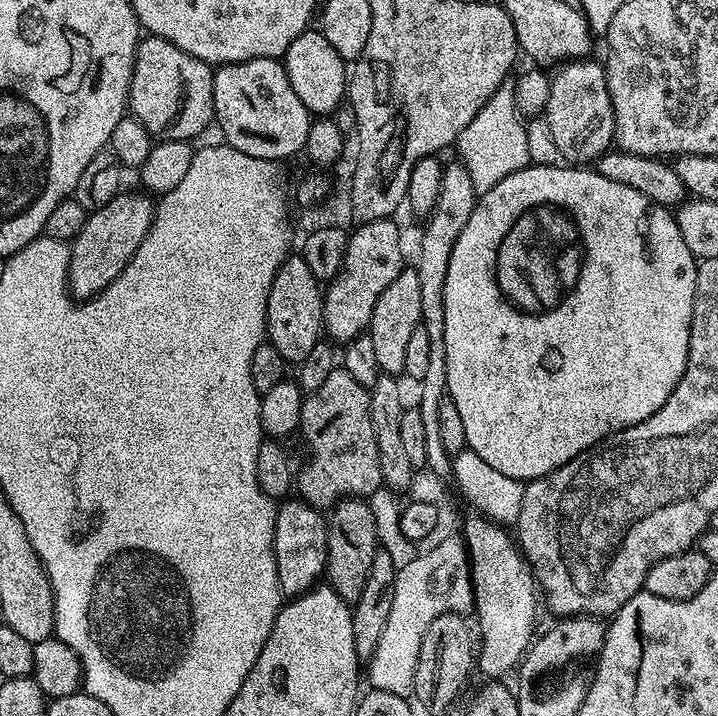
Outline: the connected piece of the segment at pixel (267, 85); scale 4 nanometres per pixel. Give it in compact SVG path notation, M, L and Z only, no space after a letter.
M254 58L241 64L222 64L213 71L214 82L214 117L220 123L223 139L232 148L242 150L242 154L250 154L254 158L284 162L287 156L304 152L304 143L312 125L310 113L302 106L298 94L294 94L294 86L290 86L290 78L286 78L286 70L279 59Z

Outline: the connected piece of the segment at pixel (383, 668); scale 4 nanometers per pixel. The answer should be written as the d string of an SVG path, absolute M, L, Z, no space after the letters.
M453 535L425 553L419 553L414 562L396 570L394 602L378 650L374 650L366 664L366 680L373 689L408 698L413 695L415 667L419 648L427 627L439 615L467 613L473 607L472 566L468 562L468 545L459 535Z

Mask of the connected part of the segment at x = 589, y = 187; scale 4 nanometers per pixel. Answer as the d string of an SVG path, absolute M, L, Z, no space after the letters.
M535 164L502 178L502 182L498 182L498 186L494 186L494 190L483 193L477 199L473 213L470 214L461 233L458 234L457 241L454 242L444 290L447 395L454 402L454 406L458 406L458 415L462 418L462 427L466 430L467 451L478 454L478 458L482 458L482 462L494 466L494 470L506 474L506 478L514 478L521 482L537 480L566 466L566 462L570 462L580 452L585 452L587 448L593 448L595 444L602 442L607 436L614 435L615 432L621 432L630 426L638 426L638 422L646 422L646 418L650 418L650 414L654 414L658 410L662 410L662 406L666 406L666 398L670 398L670 394L674 394L674 390L686 370L688 347L690 346L690 322L692 321L694 290L696 289L696 265L698 263L696 257L690 254L686 242L682 242L682 234L676 225L675 215L665 205L650 202L650 198L646 198L646 194L638 194L638 190L630 190L630 186L622 186L622 182L610 182L610 178L602 178L600 172L588 166L551 168L548 164Z

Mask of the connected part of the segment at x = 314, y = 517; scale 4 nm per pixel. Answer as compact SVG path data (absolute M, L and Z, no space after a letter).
M288 498L276 509L274 522L274 562L278 566L278 582L285 597L295 598L317 587L316 580L328 567L328 521L325 513L305 500Z

